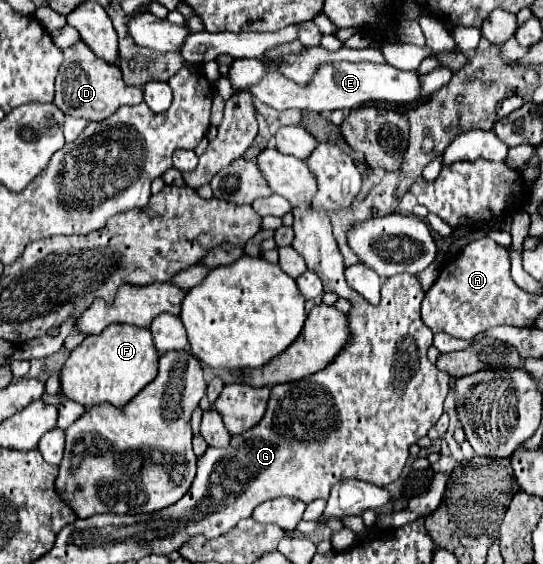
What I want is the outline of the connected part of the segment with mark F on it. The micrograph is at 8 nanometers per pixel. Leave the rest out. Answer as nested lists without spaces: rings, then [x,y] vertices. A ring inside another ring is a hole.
[[[106,327],[102,335],[88,335],[66,359],[60,371],[60,389],[66,399],[84,407],[110,403],[124,407],[136,397],[158,373],[158,351],[150,339],[148,329],[140,327]]]

